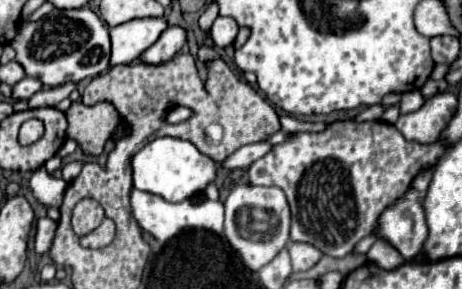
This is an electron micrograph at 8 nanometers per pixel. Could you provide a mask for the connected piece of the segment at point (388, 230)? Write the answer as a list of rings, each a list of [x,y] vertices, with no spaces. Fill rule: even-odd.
[[[430,165],[430,167],[424,167],[424,169],[418,171],[418,175],[412,179],[410,189],[402,197],[398,197],[392,205],[388,205],[384,209],[384,213],[378,217],[378,223],[376,223],[376,229],[374,229],[374,235],[378,239],[388,241],[394,249],[398,249],[400,255],[404,257],[404,261],[412,261],[416,257],[416,253],[422,251],[422,245],[428,237],[428,227],[426,227],[426,221],[424,221],[424,197],[426,197],[426,189],[430,185],[434,167],[436,165]],[[416,239],[418,239],[418,251],[416,251]]]

